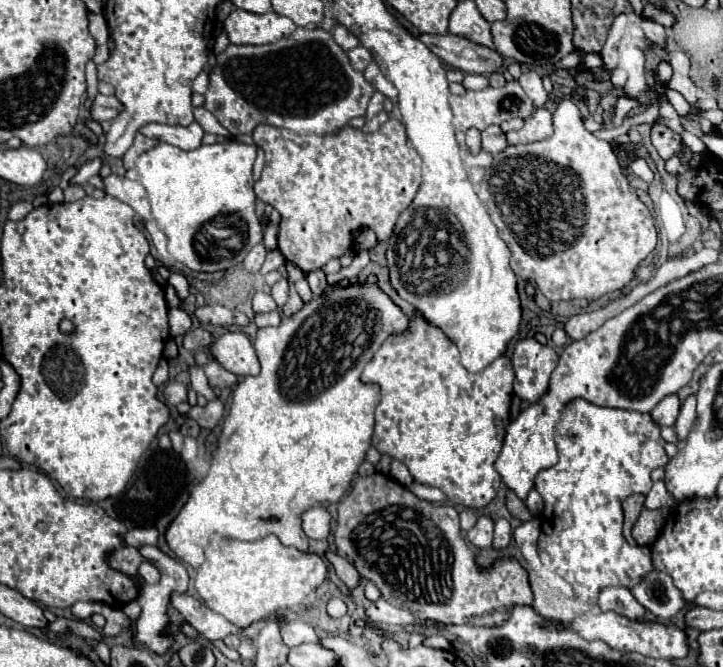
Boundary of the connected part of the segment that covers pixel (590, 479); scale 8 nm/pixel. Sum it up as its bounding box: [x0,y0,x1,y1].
[535,399,669,603]

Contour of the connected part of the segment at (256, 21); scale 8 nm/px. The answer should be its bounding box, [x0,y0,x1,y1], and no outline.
[225,9,297,45]

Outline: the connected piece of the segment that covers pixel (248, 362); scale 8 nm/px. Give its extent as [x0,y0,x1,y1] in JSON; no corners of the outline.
[209,331,259,377]

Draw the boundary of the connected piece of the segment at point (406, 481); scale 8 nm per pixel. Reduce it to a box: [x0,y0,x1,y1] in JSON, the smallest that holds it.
[391,461,413,487]

